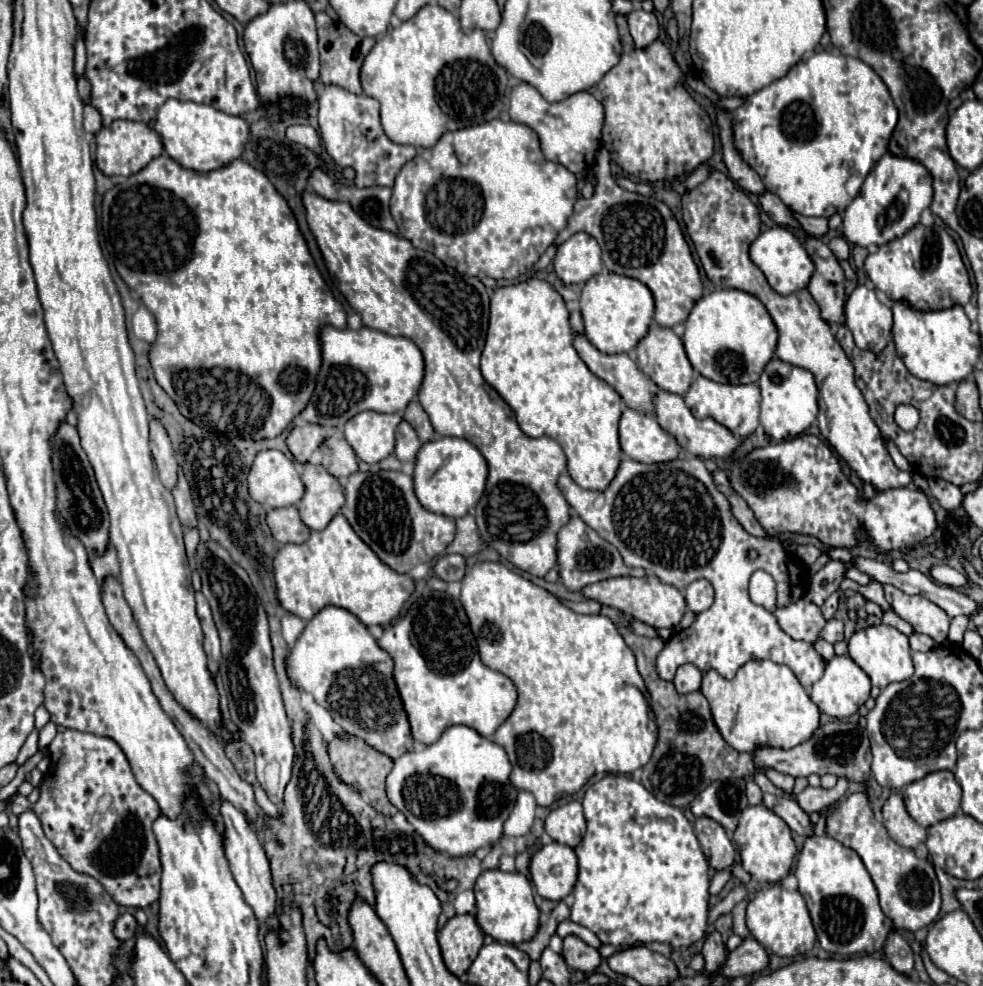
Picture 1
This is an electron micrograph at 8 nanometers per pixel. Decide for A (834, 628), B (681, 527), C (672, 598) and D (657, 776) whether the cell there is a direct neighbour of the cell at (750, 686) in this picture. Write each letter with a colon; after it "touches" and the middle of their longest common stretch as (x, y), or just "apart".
A: apart
B: touches (760, 659)
C: apart
D: touches (717, 726)

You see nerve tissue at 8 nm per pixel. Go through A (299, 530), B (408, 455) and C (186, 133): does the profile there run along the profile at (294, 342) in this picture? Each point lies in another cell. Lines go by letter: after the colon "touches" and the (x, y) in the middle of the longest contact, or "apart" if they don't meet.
A: apart
B: apart
C: touches (195, 170)

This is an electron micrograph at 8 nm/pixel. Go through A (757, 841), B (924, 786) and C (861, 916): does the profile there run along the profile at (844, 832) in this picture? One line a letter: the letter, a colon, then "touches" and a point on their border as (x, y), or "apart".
A: apart
B: apart
C: touches (865, 869)

